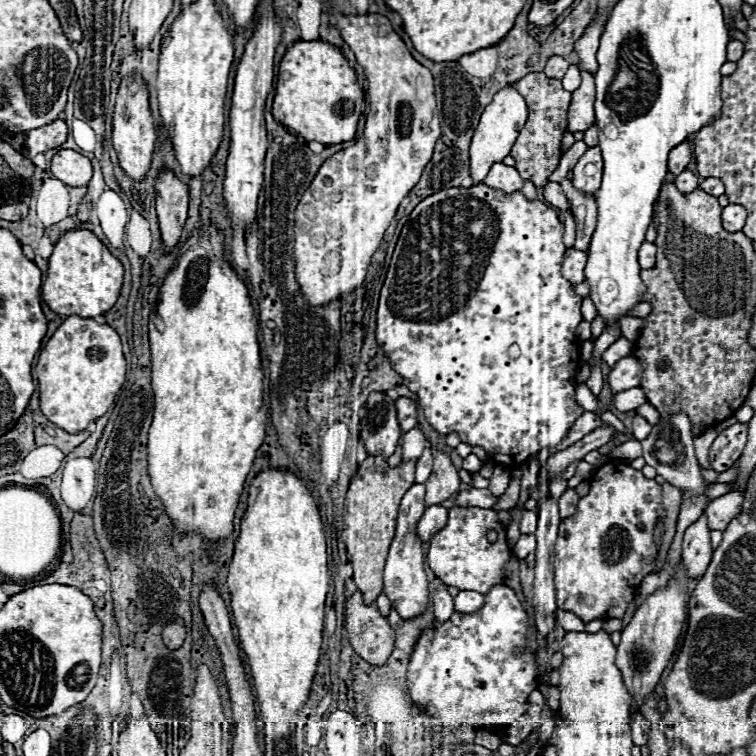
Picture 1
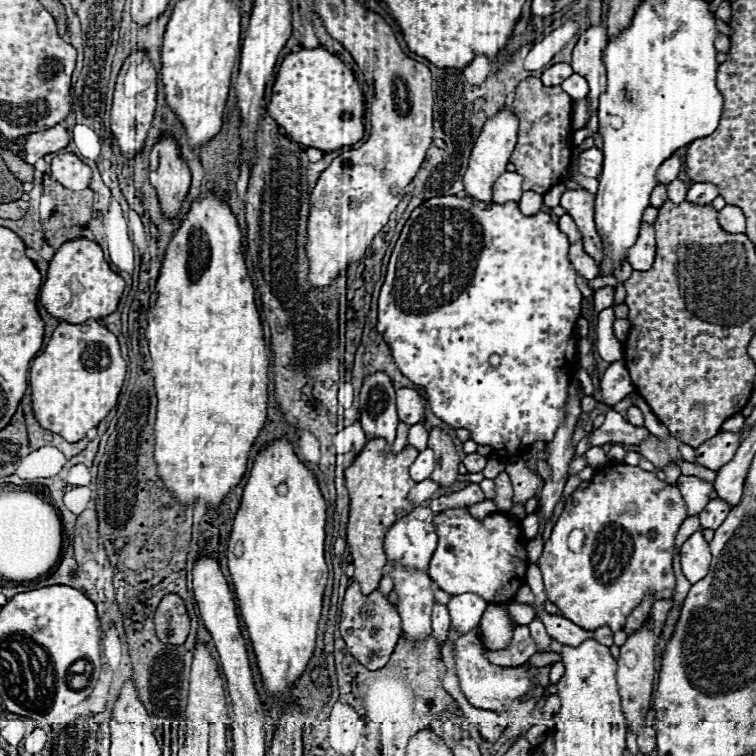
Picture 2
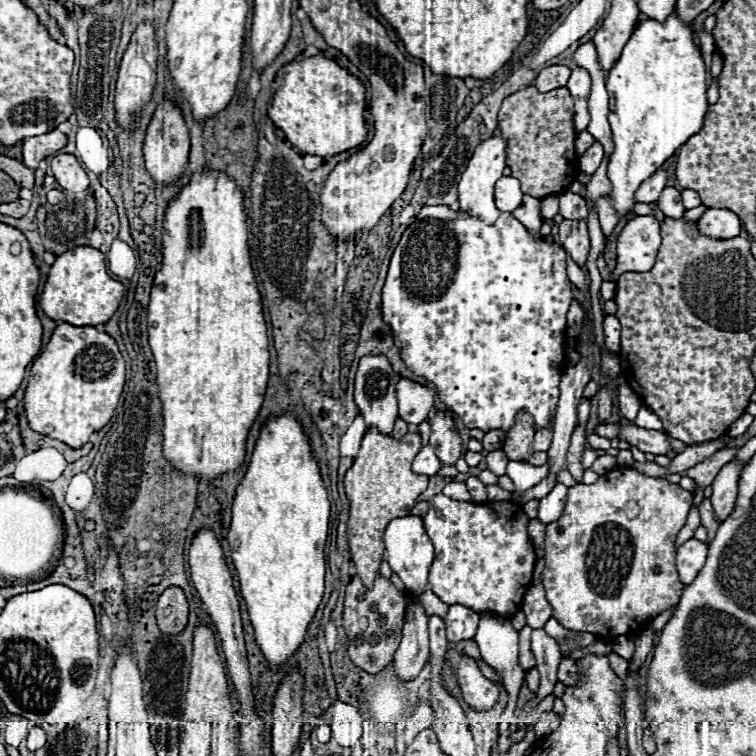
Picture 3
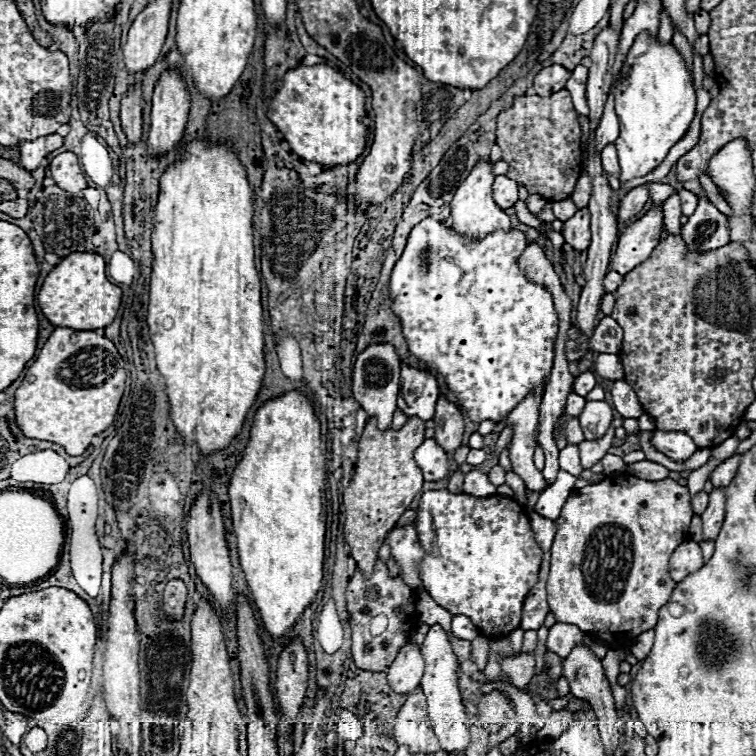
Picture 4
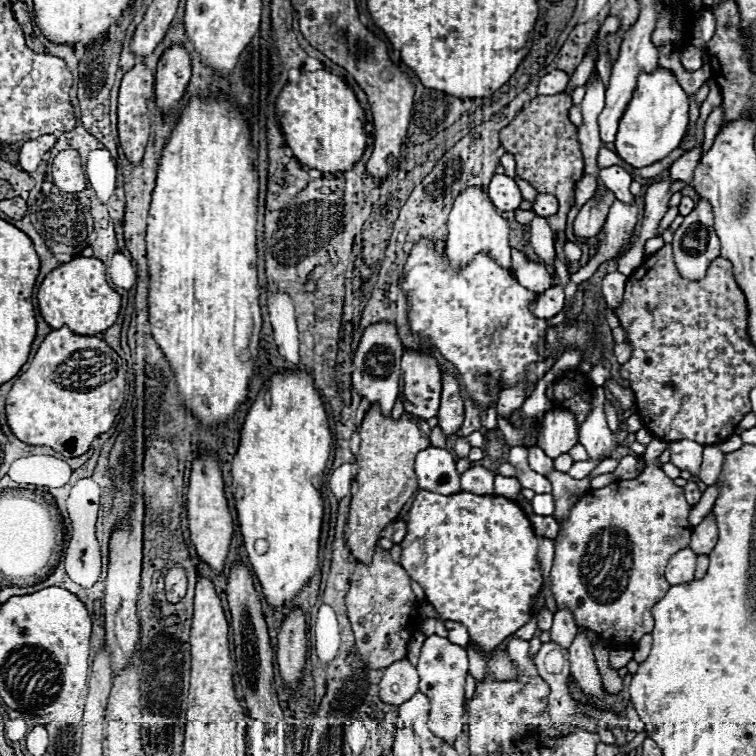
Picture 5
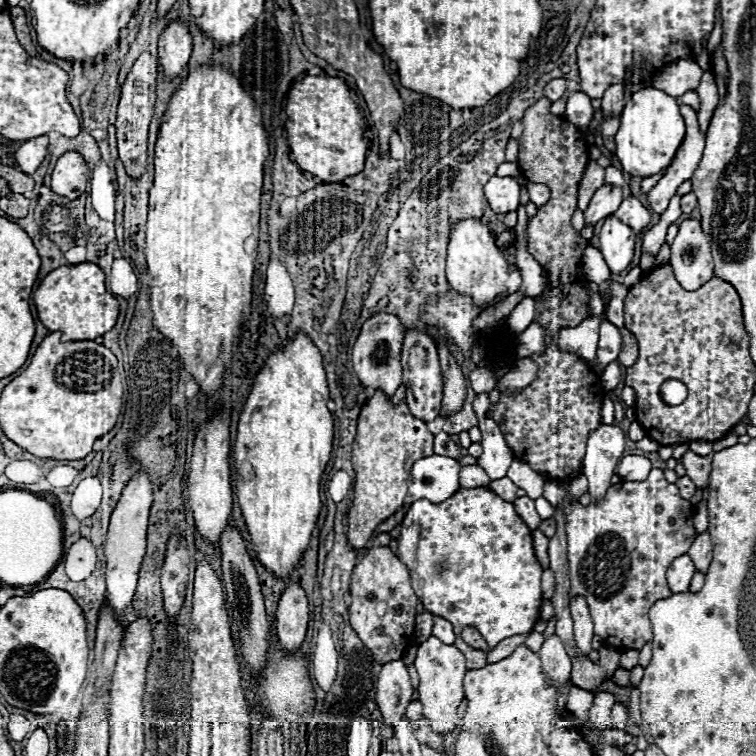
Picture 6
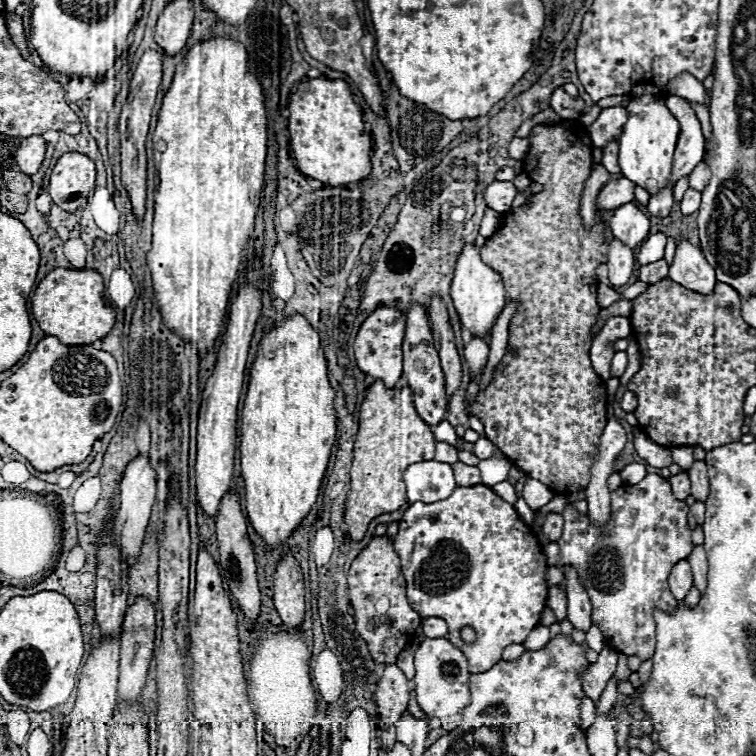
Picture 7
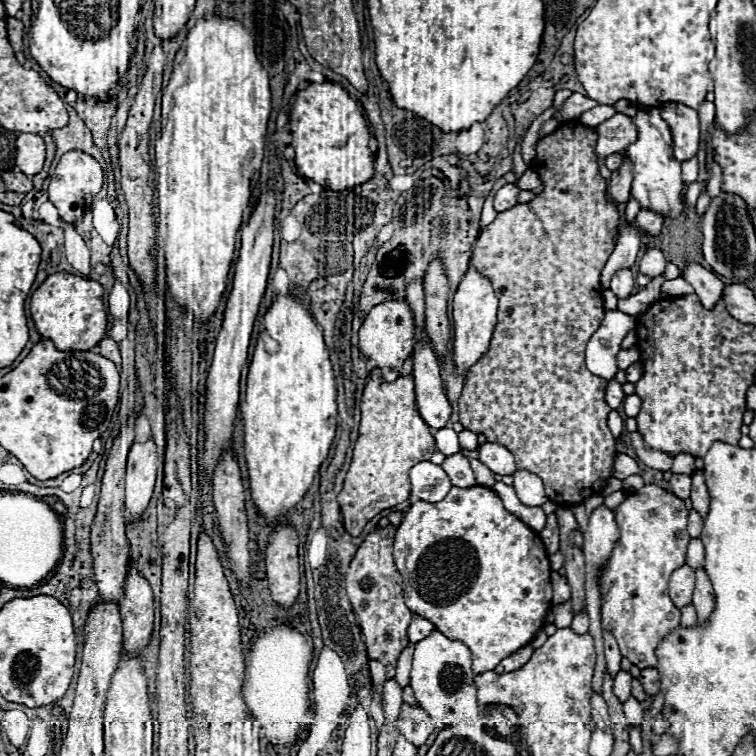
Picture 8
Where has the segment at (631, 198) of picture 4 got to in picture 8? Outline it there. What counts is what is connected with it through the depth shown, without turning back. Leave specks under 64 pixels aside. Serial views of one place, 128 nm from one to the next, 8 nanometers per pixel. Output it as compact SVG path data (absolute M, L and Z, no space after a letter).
M618 270L612 278L612 286L610 290L616 294L618 300L624 300L628 296L632 296L634 290L634 276L630 270Z

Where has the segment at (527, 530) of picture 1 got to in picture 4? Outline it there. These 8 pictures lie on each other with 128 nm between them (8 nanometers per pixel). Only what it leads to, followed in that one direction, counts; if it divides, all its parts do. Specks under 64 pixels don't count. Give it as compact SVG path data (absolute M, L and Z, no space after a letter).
M530 510L528 516L530 516L530 524L532 524L532 530L534 530L534 534L536 534L538 544L540 544L544 550L550 550L550 546L552 546L552 538L554 538L554 534L556 534L554 520L542 518L542 516L536 514L534 510Z

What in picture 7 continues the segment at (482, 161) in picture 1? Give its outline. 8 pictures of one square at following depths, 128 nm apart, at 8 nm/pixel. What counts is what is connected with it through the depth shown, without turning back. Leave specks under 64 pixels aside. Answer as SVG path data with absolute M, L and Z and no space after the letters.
M474 244L464 246L464 250L458 256L456 262L456 272L454 272L454 280L452 280L452 288L450 288L450 296L454 300L454 308L460 316L460 324L464 330L468 330L472 334L472 338L482 338L486 340L496 318L500 316L502 308L504 308L504 284L498 272L494 272L490 266L486 266L480 260L480 250Z

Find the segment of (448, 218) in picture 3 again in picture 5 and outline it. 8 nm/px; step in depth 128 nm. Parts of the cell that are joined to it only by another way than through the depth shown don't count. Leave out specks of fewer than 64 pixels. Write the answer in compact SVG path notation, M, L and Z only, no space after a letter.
M420 240L410 252L404 266L402 290L410 302L408 320L412 332L418 334L422 342L430 342L438 348L438 352L454 366L458 380L470 392L472 400L480 406L496 404L496 400L486 394L486 384L492 384L498 394L500 390L512 388L520 380L524 380L524 370L528 364L542 360L534 352L534 344L538 344L540 338L546 334L546 320L532 316L528 310L528 304L536 298L536 292L528 292L526 288L522 288L508 270L494 264L488 256L480 254L466 268L452 270L444 252L438 252L432 242Z

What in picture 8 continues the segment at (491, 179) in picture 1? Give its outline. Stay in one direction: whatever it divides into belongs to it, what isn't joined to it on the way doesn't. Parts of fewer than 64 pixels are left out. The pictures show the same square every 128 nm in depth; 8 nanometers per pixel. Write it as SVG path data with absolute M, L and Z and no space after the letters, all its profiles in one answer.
M506 184L506 186L502 186L502 188L496 192L496 196L494 196L494 208L496 208L498 212L504 212L504 210L514 208L514 206L518 204L518 192L520 192L520 188L518 188L516 184Z

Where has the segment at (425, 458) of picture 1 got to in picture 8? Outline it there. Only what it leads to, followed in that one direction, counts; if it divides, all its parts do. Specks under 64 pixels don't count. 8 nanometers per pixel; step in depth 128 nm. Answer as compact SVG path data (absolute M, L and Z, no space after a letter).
M418 462L410 470L412 496L424 502L440 502L452 488L446 472L432 462Z

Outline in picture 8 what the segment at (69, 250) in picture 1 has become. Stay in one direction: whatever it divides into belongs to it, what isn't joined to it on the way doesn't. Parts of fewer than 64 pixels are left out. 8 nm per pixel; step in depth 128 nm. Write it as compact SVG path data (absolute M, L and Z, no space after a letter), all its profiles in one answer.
M56 272L48 276L30 298L30 314L42 338L52 340L56 350L82 352L92 350L106 334L106 304L104 288L90 278L74 276L70 272Z

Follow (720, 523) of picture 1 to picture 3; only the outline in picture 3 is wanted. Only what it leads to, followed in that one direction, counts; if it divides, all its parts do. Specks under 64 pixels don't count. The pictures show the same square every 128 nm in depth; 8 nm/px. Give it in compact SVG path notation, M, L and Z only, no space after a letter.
M702 498L698 510L700 510L700 516L702 516L702 524L704 524L706 530L708 530L708 542L706 542L706 544L710 544L712 538L714 538L714 534L716 534L716 528L718 528L718 522L716 522L716 518L714 518L714 510L712 510L710 500L708 500L708 498Z

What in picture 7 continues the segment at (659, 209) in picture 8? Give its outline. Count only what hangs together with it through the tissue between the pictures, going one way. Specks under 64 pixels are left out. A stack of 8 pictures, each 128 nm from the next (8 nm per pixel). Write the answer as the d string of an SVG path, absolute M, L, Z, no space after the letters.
M640 96L632 98L626 106L628 122L624 124L624 132L620 136L620 168L622 174L632 180L636 186L642 186L652 196L658 190L668 188L672 184L672 156L678 142L678 120L670 114L664 104L664 98L656 96Z

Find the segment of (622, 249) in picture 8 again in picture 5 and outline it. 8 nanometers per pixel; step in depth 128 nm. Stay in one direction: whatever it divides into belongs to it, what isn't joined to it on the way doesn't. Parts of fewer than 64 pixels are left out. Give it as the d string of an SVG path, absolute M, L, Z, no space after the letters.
M610 166L610 168L604 168L600 170L600 178L604 182L606 188L610 188L616 198L620 202L626 202L626 204L634 204L634 196L630 194L630 182L632 182L632 176L620 168L620 166Z

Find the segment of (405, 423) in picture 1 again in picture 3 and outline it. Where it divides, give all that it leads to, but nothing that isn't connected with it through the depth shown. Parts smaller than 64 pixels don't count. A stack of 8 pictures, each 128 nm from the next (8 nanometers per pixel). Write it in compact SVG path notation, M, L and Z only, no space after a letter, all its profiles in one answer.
M400 378L396 384L398 410L400 418L408 424L422 424L428 420L428 414L434 406L434 390L412 382L408 378Z

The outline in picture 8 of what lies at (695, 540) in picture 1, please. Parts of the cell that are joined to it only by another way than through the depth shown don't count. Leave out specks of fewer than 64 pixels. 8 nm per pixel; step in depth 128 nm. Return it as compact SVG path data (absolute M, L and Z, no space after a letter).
M686 564L672 572L672 576L670 576L670 598L672 598L676 608L684 608L692 602L694 584L696 584L694 570L688 568Z

